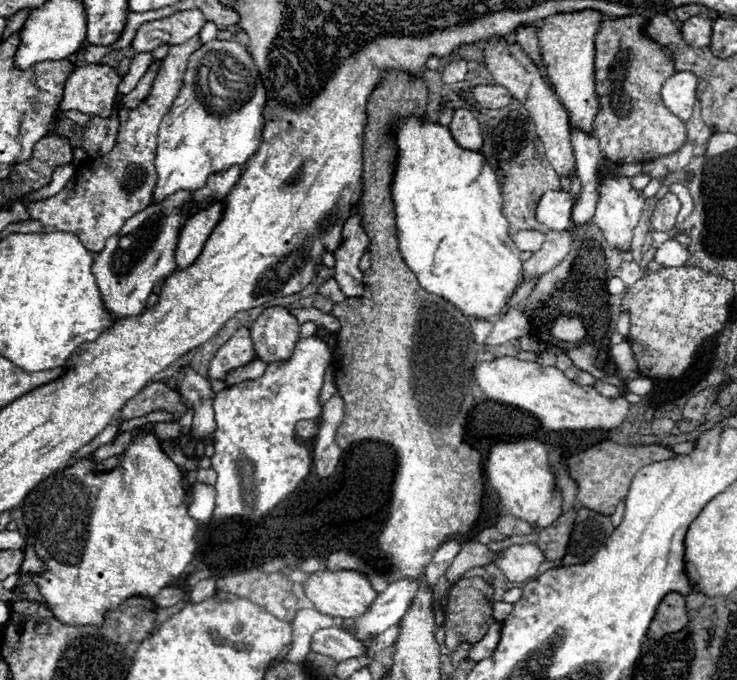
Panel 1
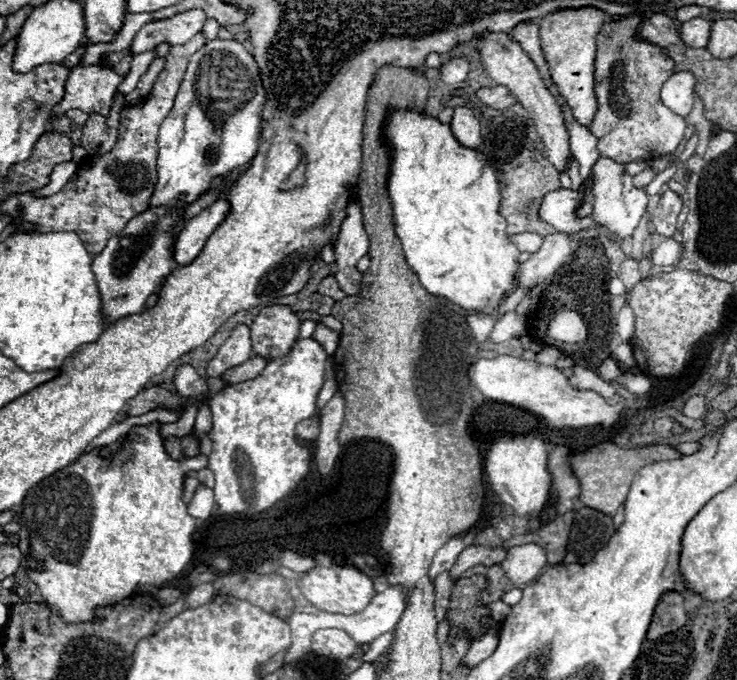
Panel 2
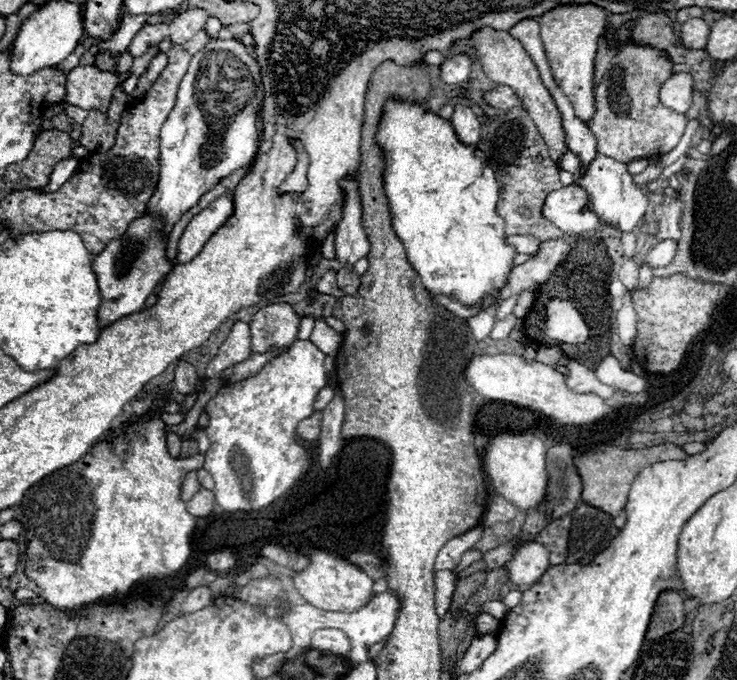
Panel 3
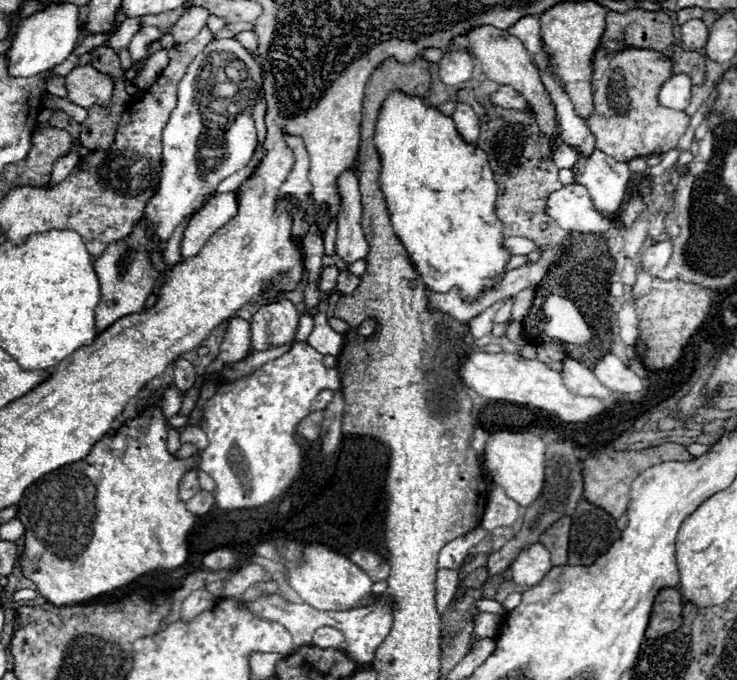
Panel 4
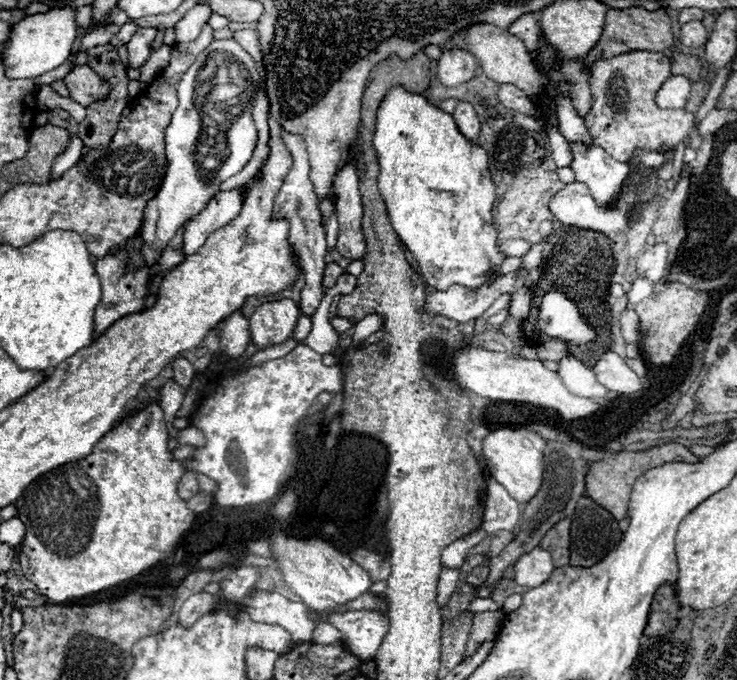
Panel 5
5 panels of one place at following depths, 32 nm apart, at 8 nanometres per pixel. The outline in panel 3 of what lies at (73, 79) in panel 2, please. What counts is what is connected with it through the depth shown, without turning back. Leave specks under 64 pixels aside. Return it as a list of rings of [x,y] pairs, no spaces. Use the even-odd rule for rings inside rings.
[[[76,66],[68,76],[66,76],[66,98],[64,105],[56,105],[49,108],[44,115],[44,119],[50,119],[60,112],[64,112],[66,106],[78,106],[82,110],[108,110],[112,92],[122,82],[130,76],[130,72],[115,75],[110,72],[102,72],[96,66]]]

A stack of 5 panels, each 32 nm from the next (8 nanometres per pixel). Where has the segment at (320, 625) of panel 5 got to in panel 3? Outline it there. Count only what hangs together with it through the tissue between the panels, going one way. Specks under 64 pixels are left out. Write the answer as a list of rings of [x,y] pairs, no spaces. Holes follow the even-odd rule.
[[[322,628],[322,630],[316,630],[316,634],[312,636],[312,648],[316,648],[316,650],[334,650],[334,654],[348,656],[350,642],[348,642],[346,634],[340,632],[340,630]]]

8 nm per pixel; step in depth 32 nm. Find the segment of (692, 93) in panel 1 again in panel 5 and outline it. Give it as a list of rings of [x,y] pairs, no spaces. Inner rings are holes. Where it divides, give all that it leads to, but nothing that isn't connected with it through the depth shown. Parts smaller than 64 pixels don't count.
[[[670,76],[656,94],[656,104],[660,108],[680,110],[686,106],[690,96],[690,80],[686,76]]]

